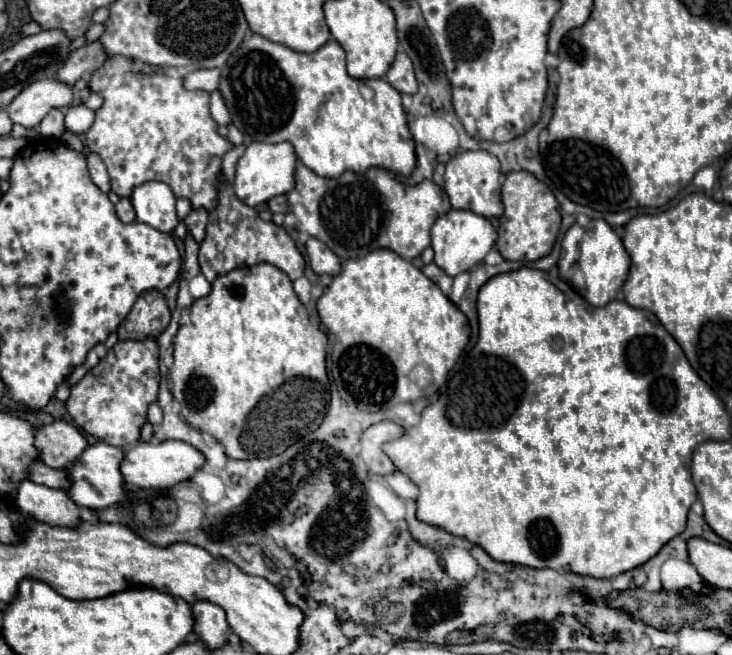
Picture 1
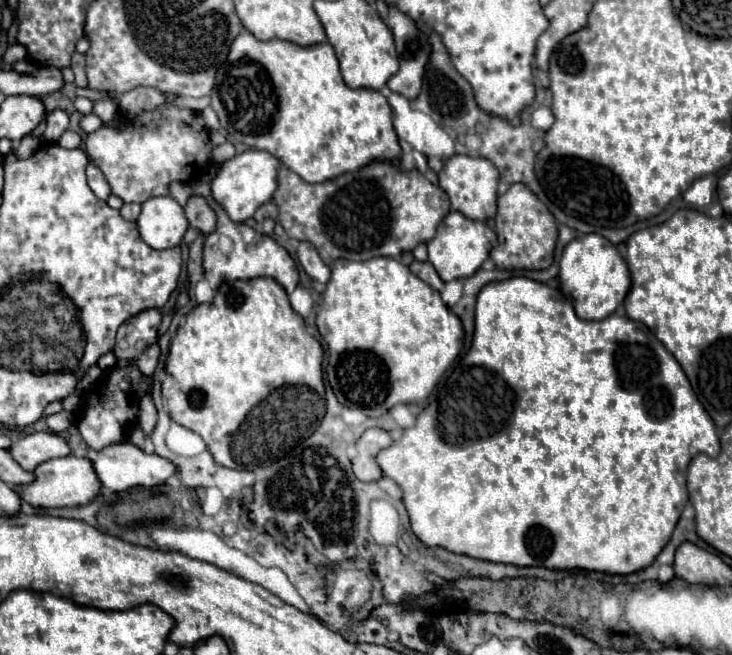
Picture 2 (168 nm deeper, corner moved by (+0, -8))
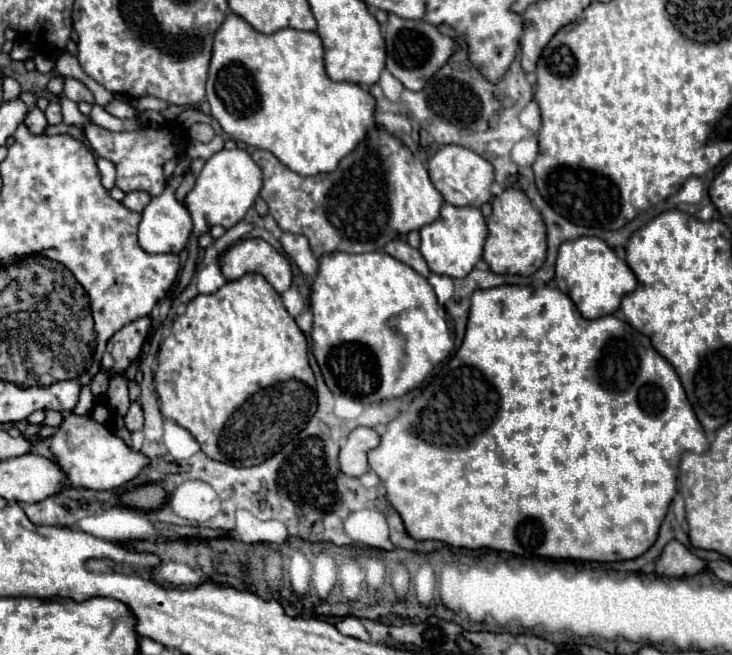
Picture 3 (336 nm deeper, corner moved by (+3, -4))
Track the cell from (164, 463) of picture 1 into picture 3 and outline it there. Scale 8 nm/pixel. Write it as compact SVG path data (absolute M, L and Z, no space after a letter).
M70 413L68 417L64 417L60 429L52 435L50 449L56 457L56 463L62 467L62 471L66 471L70 485L80 485L96 491L116 489L126 481L138 477L140 471L150 465L150 459L144 453L132 451L118 435L114 435L88 415Z

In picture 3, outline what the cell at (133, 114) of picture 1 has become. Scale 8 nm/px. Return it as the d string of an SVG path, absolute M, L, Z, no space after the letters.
M86 125L84 135L92 147L92 151L114 163L116 167L116 187L122 189L124 193L130 191L146 191L150 197L156 197L164 191L166 181L162 173L162 165L174 157L186 147L186 139L182 137L180 127L140 127L134 131L104 131L102 127L96 125Z

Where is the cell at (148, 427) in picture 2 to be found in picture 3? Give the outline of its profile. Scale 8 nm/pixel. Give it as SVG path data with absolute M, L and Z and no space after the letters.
M134 401L134 403L130 405L130 409L128 409L124 421L126 421L126 427L128 427L130 431L138 431L138 429L142 429L142 425L144 425L144 411L142 411L140 403Z

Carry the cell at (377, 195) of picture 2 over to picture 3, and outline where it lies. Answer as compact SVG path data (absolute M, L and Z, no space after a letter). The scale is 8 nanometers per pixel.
M384 127L372 129L332 173L300 177L282 165L270 151L258 149L252 157L264 173L260 197L270 207L270 215L282 231L308 237L316 257L334 251L380 251L392 239L434 223L444 203L426 167Z

